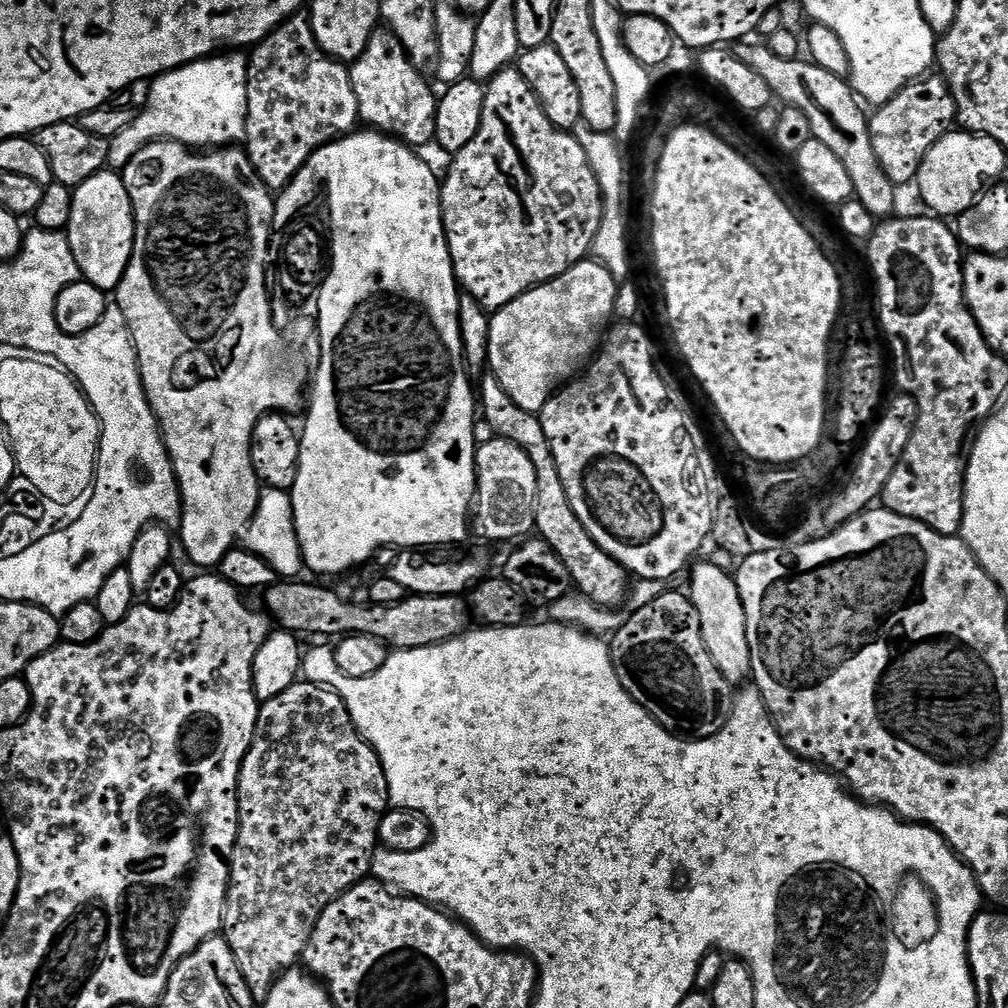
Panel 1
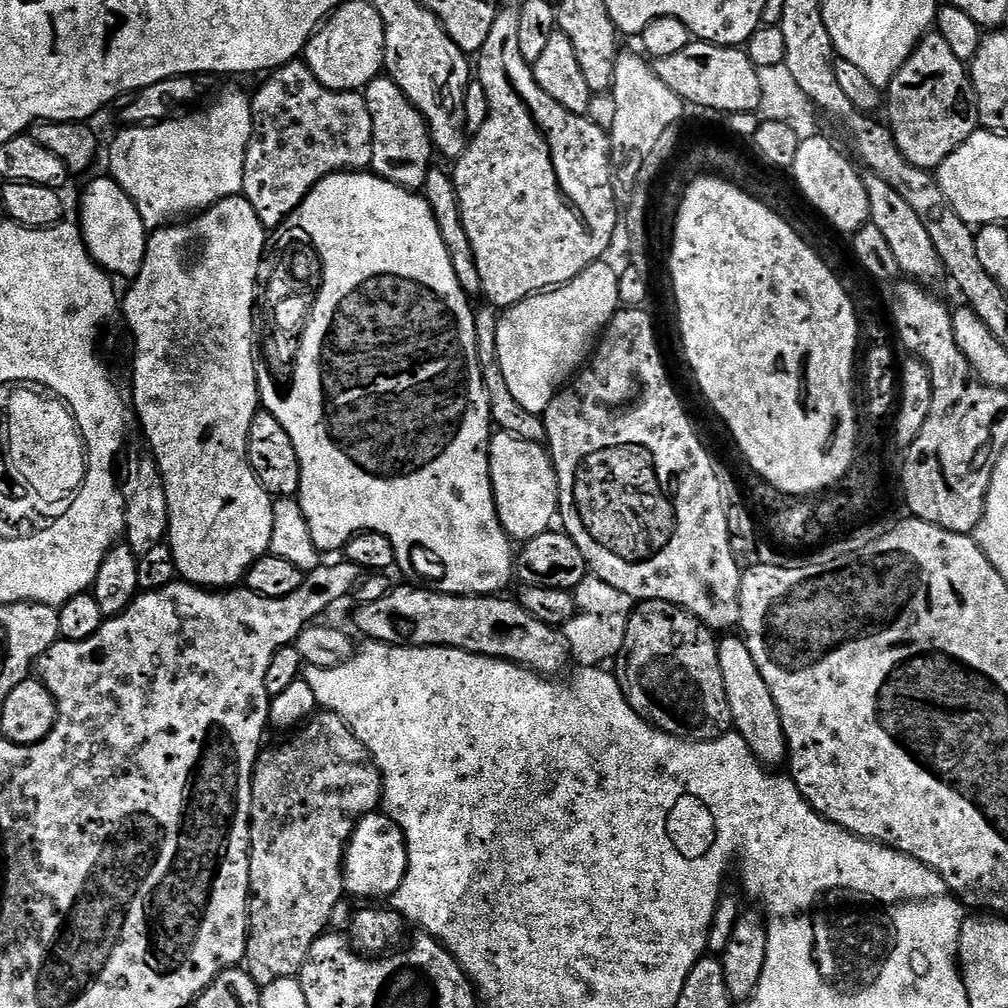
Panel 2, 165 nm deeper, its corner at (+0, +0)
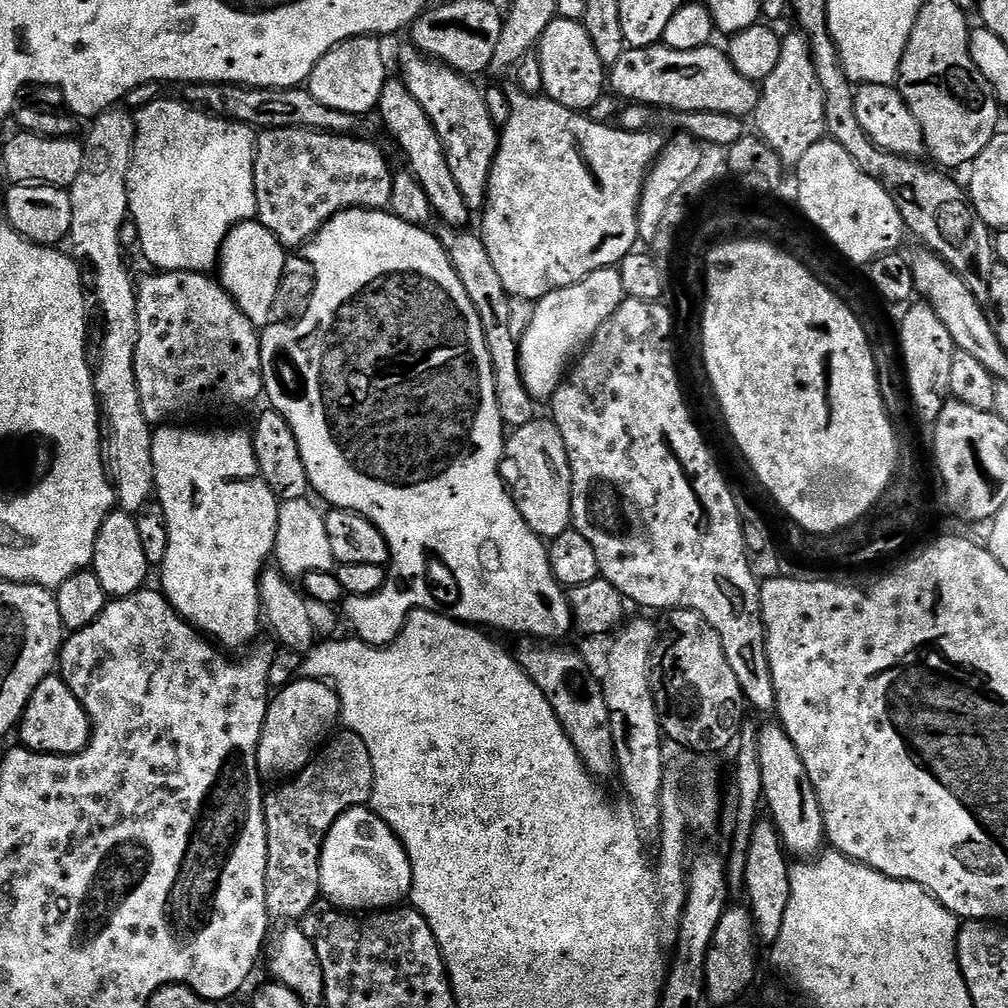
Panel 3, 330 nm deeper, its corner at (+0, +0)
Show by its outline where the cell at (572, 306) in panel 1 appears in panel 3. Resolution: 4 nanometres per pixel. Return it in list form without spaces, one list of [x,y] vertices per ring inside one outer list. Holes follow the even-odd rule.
[[[619,267],[603,268],[582,282],[554,290],[535,301],[533,321],[523,337],[520,346],[520,369],[522,382],[537,402],[551,401],[552,395],[570,371],[570,365],[592,343],[594,334],[622,306],[625,300],[622,274]]]

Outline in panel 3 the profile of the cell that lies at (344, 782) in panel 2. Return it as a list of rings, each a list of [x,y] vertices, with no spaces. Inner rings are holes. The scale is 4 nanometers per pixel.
[[[345,731],[343,735],[325,743],[319,755],[297,776],[273,787],[276,789],[264,797],[268,839],[266,906],[273,921],[300,922],[321,899],[320,855],[330,826],[346,810],[367,805],[372,799],[374,770],[370,750],[366,750],[366,742],[358,734]]]

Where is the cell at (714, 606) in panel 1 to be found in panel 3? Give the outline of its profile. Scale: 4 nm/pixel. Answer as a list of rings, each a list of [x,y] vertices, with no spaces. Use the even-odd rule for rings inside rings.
[[[760,724],[758,762],[762,762],[762,790],[766,812],[780,832],[785,849],[796,858],[815,857],[826,844],[822,810],[818,794],[810,782],[810,774],[806,774],[806,766],[802,766],[798,746],[790,742],[790,734],[786,734],[783,724]]]

